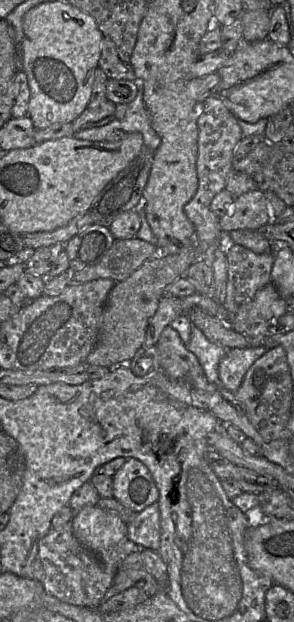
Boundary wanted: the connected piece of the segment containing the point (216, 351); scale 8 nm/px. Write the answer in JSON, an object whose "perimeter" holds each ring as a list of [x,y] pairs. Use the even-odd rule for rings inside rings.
{"perimeter":[[[192,323],[191,335],[186,348],[197,357],[207,380],[212,384],[221,384],[218,367],[226,349],[210,342],[203,332]]]}

